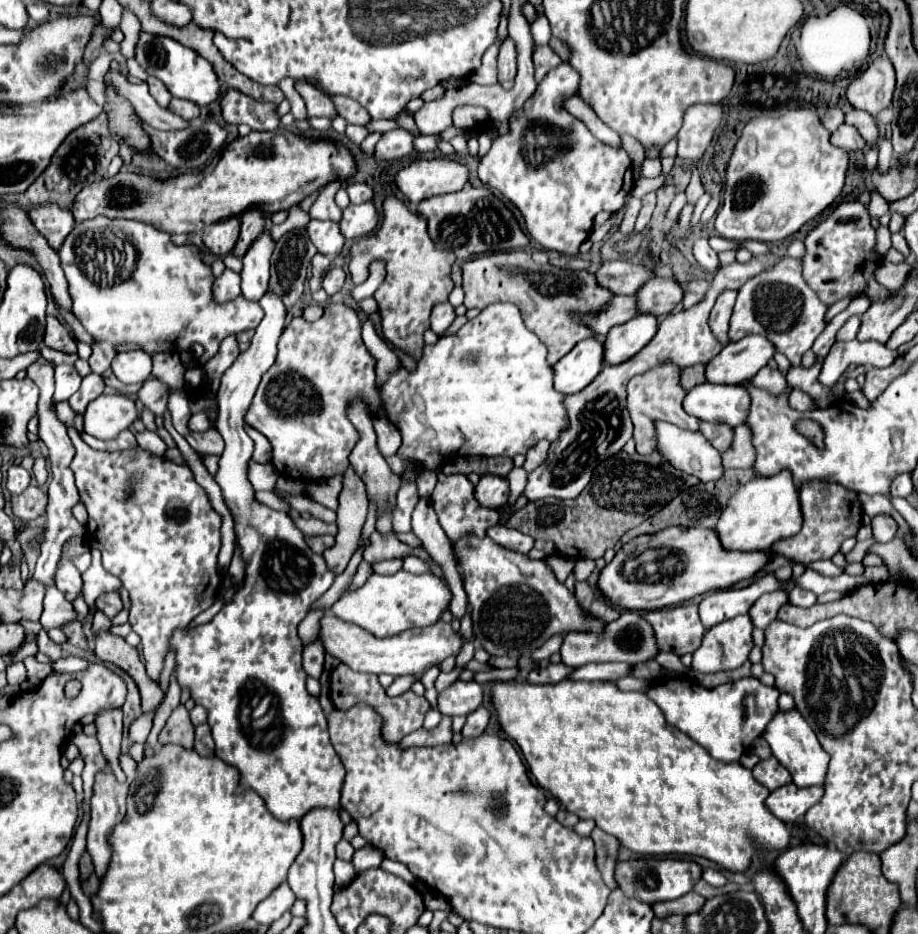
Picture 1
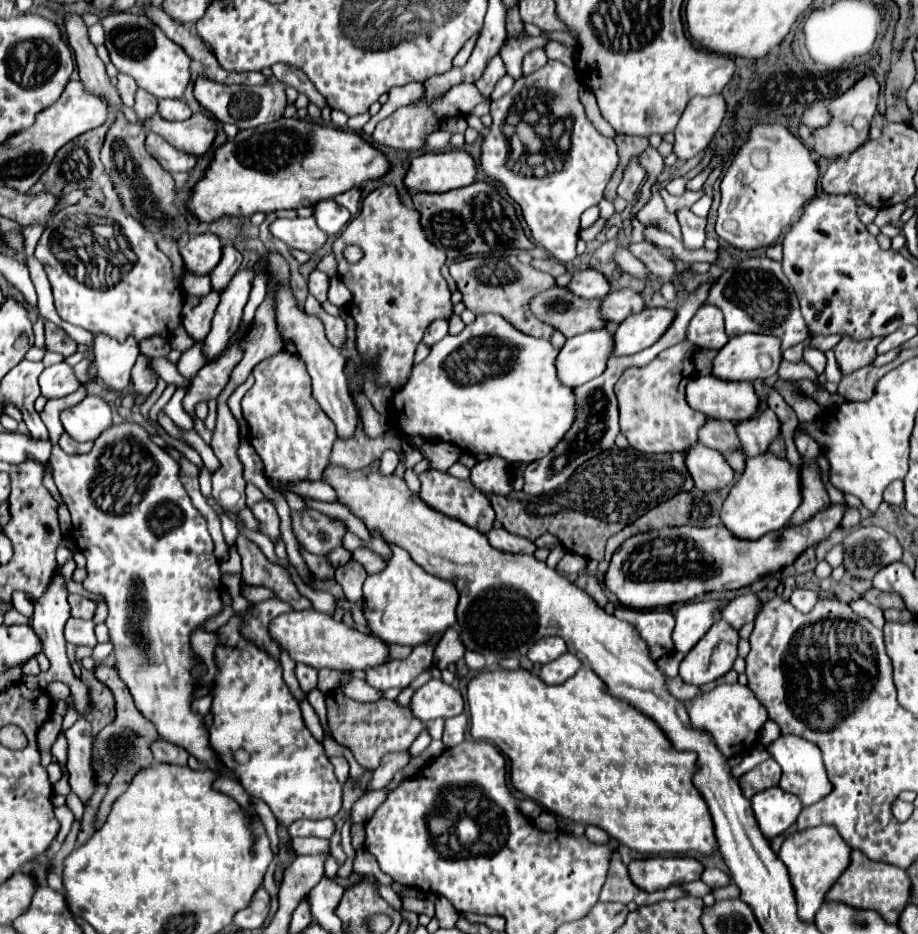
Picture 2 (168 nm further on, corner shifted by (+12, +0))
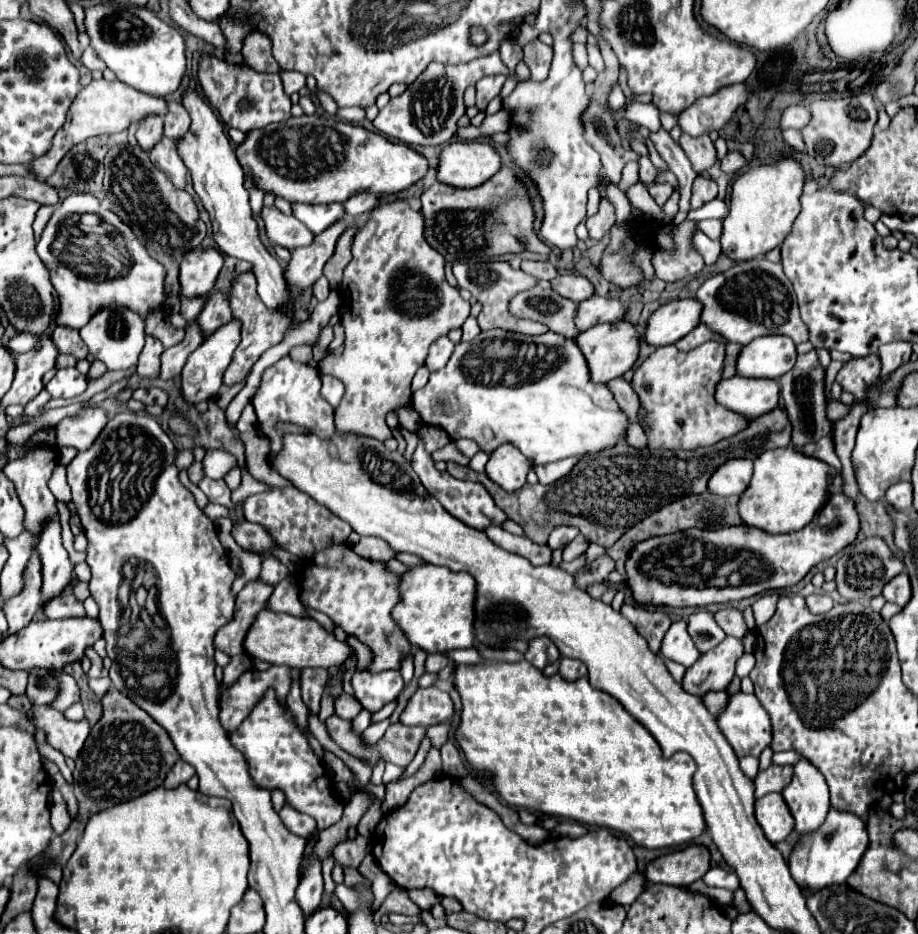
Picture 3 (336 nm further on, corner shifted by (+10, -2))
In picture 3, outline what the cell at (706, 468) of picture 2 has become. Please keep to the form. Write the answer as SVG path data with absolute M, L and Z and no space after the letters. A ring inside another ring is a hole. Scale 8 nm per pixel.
M734 458L724 462L722 466L718 466L710 480L708 480L708 490L712 494L718 496L740 496L752 476L752 460L742 460L742 458Z

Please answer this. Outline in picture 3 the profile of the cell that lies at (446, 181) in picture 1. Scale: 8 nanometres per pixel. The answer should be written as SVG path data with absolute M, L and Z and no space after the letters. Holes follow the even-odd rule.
M452 142L444 146L436 180L454 188L474 188L500 170L500 156L486 142Z

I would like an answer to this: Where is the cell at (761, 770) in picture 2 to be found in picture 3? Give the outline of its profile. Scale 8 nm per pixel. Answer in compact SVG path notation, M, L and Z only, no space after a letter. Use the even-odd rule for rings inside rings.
M772 764L766 770L758 772L758 776L754 778L756 798L770 794L770 792L782 792L782 788L786 788L786 784L790 784L790 776L792 776L792 766Z

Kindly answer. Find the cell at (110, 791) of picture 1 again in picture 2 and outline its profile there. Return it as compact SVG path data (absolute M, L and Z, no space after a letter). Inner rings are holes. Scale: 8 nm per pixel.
M80 718L74 726L70 726L64 736L68 740L68 770L70 770L70 786L72 792L78 794L80 800L88 800L96 788L94 772L92 772L92 732L90 722Z

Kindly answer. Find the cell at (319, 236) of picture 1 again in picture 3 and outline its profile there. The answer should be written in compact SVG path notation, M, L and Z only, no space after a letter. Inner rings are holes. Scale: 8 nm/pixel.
M262 208L262 220L266 222L266 234L272 244L294 250L314 242L314 232L300 224L298 218L284 216L278 208Z

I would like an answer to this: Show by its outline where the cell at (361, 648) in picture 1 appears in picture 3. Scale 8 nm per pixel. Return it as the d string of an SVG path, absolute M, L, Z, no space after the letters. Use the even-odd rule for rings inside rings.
M262 610L256 620L252 622L246 640L244 650L260 660L278 664L278 666L290 666L290 668L332 668L344 664L348 658L356 656L356 650L338 640L332 632L328 632L324 626L320 626L312 618L298 618L292 614L278 614L272 610Z

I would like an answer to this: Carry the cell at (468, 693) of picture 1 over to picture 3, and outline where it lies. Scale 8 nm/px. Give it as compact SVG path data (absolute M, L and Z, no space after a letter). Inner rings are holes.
M428 686L418 688L414 696L408 700L408 706L400 714L400 722L406 726L434 726L452 720L454 716L454 704L448 696L448 692Z

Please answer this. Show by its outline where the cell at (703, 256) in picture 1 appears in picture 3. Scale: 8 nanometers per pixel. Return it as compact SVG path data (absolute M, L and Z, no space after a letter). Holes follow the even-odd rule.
M662 128L656 134L650 134L654 148L658 150L658 154L662 156L662 160L668 164L668 168L674 172L678 182L680 182L679 193L679 211L688 212L690 210L690 197L692 184L696 178L696 172L692 169L688 160L680 146L670 138L670 134Z

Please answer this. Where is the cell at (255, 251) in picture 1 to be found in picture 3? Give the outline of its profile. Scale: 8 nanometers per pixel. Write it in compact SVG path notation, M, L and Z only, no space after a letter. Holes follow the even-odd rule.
M232 318L228 324L210 334L194 354L190 354L190 360L182 370L182 396L188 404L196 404L200 400L210 400L216 396L218 388L222 386L222 372L228 368L232 352L236 350L238 344L240 344L240 322Z

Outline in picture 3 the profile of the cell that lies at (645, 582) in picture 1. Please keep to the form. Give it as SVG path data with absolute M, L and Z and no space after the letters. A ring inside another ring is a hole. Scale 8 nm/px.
M840 492L830 496L830 500L822 506L822 510L814 516L814 520L806 524L806 528L790 534L770 536L768 532L762 532L758 528L746 528L744 524L740 524L740 526L726 526L720 530L690 528L686 532L656 536L636 544L636 548L630 552L626 560L626 574L628 574L626 584L632 592L632 598L638 604L684 608L684 606L708 606L708 604L734 602L734 600L762 594L766 590L794 586L806 576L806 572L812 566L816 566L822 560L828 560L830 556L844 550L848 544L852 544L858 534L858 528L860 524L858 524L854 502Z

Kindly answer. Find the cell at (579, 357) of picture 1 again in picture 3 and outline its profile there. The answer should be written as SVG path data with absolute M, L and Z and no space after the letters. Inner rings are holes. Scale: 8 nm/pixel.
M622 320L622 322L614 322L614 324L598 324L590 330L580 332L576 338L576 344L586 358L590 380L604 384L604 382L610 382L612 378L622 376L628 368L634 366L634 362L638 358L640 334L636 332L636 328L630 322Z

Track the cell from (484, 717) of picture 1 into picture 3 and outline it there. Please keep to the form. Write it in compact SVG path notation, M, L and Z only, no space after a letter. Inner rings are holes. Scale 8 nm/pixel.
M446 722L446 724L438 724L438 726L430 726L430 728L428 728L428 732L426 732L426 736L430 736L432 746L436 746L436 748L440 750L440 748L448 742L450 728L452 728L452 724L450 724L450 722Z

